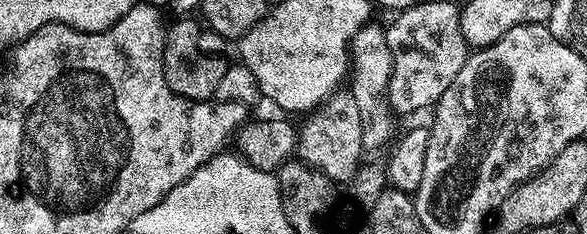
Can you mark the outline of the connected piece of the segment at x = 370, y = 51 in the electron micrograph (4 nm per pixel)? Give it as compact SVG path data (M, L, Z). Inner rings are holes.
M367 22L356 30L348 47L348 91L352 98L356 98L356 106L360 109L362 147L366 150L380 148L389 140L396 119L386 97L396 65L392 58L392 50L388 46L386 28L374 23Z

